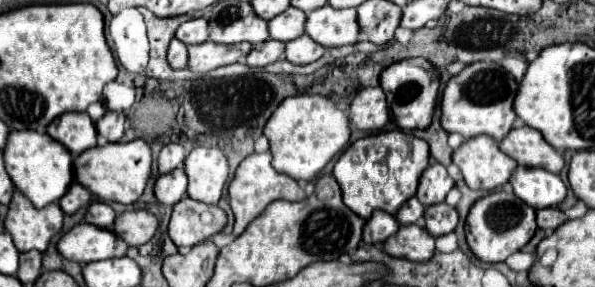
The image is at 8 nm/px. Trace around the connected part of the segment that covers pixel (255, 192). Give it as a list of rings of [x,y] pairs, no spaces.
[[[263,152],[263,154],[251,154],[247,156],[239,168],[235,170],[235,176],[229,184],[229,204],[235,216],[235,226],[233,232],[235,236],[239,236],[253,218],[257,218],[273,200],[289,200],[289,202],[301,202],[307,194],[299,188],[299,184],[285,176],[275,172],[275,168],[271,166],[271,152]]]

